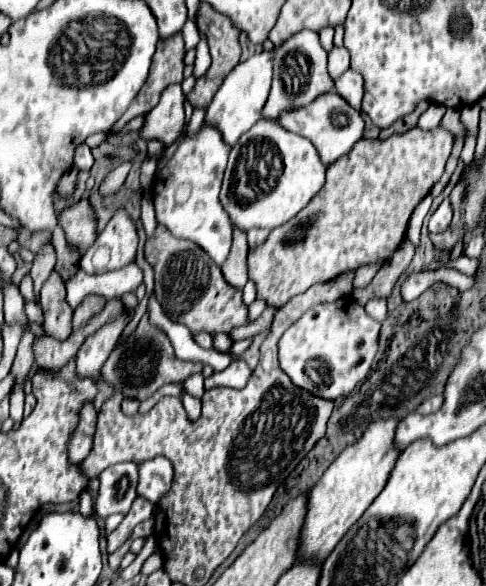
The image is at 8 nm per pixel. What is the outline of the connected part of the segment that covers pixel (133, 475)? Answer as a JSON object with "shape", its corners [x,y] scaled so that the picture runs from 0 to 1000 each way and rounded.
{"shape":[[[247,788],[222,795],[202,812],[206,833],[193,857],[193,870],[206,884],[226,877],[263,877],[267,860],[280,850],[284,795],[276,788]]]}

